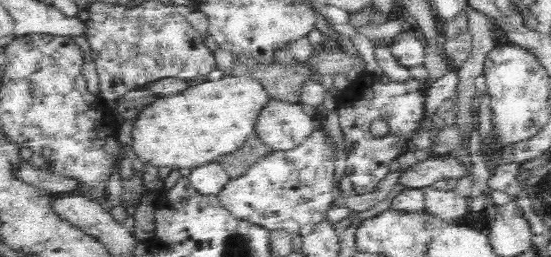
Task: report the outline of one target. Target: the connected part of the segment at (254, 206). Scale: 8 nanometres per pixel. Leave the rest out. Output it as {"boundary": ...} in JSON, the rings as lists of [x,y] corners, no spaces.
{"boundary":[[[314,131],[300,146],[289,151],[273,151],[256,162],[242,178],[230,180],[219,196],[220,204],[227,208],[238,220],[246,220],[262,228],[274,231],[286,231],[290,236],[306,236],[313,228],[327,219],[326,212],[334,200],[334,175],[336,155],[332,147],[324,141],[322,131]]]}

